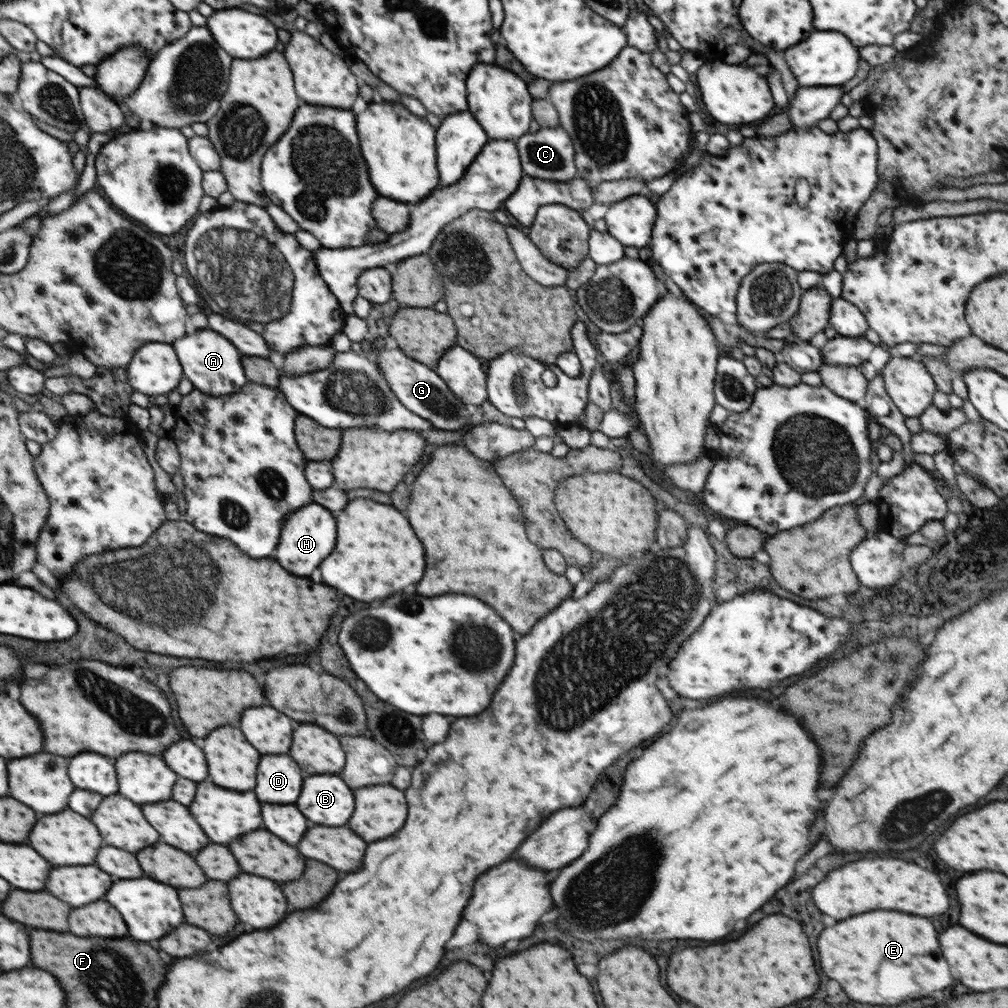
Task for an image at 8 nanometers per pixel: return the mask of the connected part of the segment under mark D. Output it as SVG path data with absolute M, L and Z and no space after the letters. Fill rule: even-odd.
M262 756L256 796L260 802L296 802L302 788L302 770L290 756Z

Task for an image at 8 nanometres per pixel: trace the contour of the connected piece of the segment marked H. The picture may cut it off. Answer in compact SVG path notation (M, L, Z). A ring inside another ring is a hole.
M310 503L310 506L296 510L285 522L276 548L276 560L296 576L310 576L336 546L336 520L322 506Z

